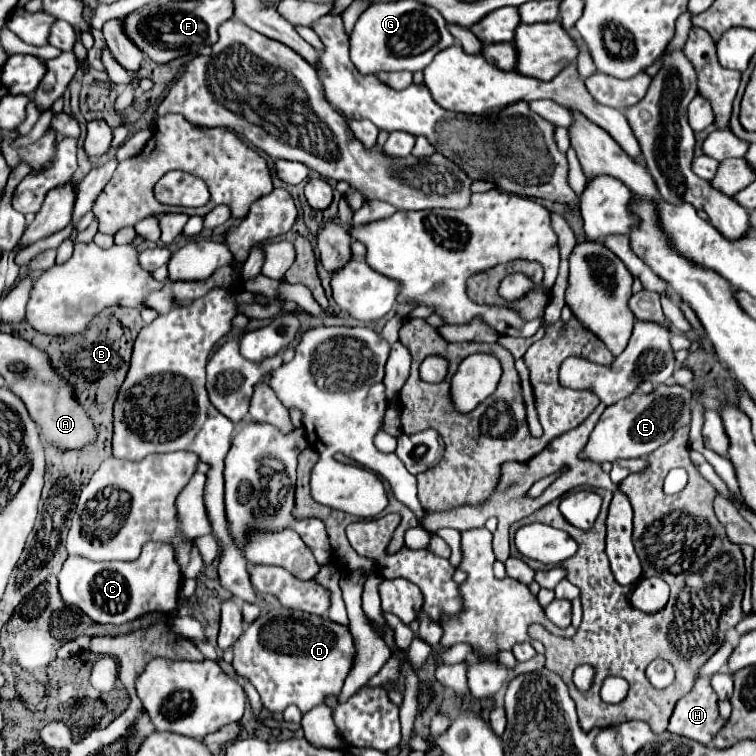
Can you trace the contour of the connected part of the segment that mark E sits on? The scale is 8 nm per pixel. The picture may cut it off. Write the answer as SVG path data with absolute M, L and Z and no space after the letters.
M660 385L650 395L632 393L630 397L606 407L598 425L594 427L580 457L592 463L614 463L616 459L636 459L650 455L664 445L676 429L690 425L692 393L680 385Z

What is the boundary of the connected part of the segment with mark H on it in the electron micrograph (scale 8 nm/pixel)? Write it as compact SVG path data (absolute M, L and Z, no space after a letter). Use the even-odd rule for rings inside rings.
M700 677L696 679L692 691L676 703L668 731L708 745L724 725L726 719L718 713L718 697L710 679Z

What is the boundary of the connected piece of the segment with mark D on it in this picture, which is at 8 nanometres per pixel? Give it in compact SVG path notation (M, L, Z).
M272 607L262 611L262 619L244 629L232 651L234 671L254 685L270 713L284 713L288 705L296 705L306 713L322 705L326 697L340 693L346 675L354 667L356 645L346 625L298 609Z

